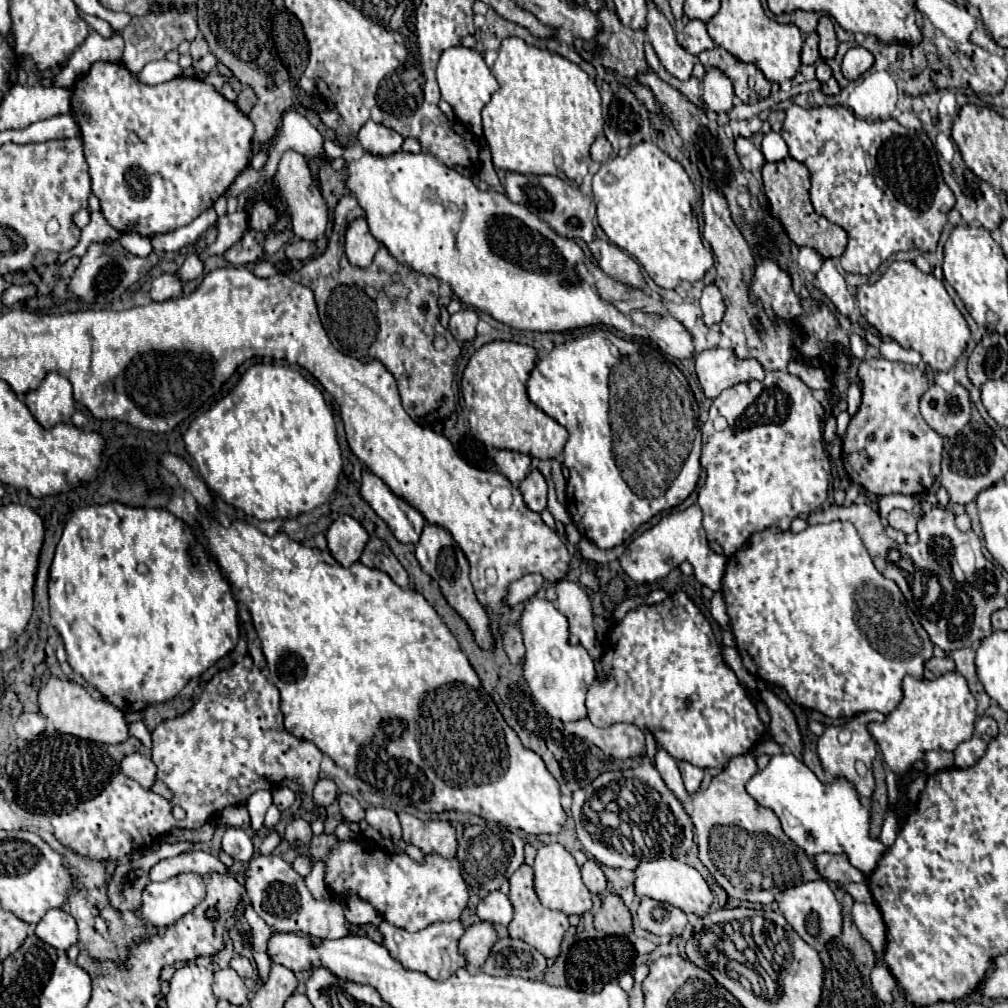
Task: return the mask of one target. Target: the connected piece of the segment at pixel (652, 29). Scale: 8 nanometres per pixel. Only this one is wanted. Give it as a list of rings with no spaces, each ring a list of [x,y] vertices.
[[[654,2],[648,4],[648,38],[650,44],[654,46],[660,62],[664,64],[664,68],[676,76],[678,80],[688,80],[692,76],[692,66],[696,62],[696,56],[688,54],[678,42],[676,42],[676,34],[670,26],[670,22],[666,20],[666,16],[662,12],[658,12],[658,8],[654,6]]]

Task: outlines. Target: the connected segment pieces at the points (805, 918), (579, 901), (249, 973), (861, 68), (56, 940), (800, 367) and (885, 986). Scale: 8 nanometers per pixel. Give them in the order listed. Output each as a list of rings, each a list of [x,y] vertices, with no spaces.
[[[826,880],[804,882],[800,886],[786,890],[780,900],[780,910],[782,910],[784,918],[788,920],[788,924],[798,932],[798,936],[817,951],[822,950],[826,942],[830,942],[832,938],[836,938],[842,932],[840,904]]]
[[[558,842],[540,846],[536,852],[536,860],[534,860],[532,868],[534,868],[534,890],[546,908],[560,910],[568,916],[570,914],[582,916],[584,912],[588,912],[592,908],[590,890],[582,882],[580,868],[576,866],[576,860],[572,858],[572,854],[564,846],[560,846]]]
[[[244,956],[232,958],[232,960],[230,960],[230,968],[234,968],[242,978],[252,978],[252,976],[254,976],[254,968],[252,968],[250,960],[244,958]]]
[[[852,48],[844,56],[842,64],[842,74],[846,80],[856,80],[860,78],[866,70],[870,70],[874,64],[874,56],[866,48]]]
[[[48,910],[48,914],[36,924],[36,936],[56,950],[68,950],[78,942],[78,926],[72,914],[64,910]]]
[[[790,362],[788,364],[788,370],[794,376],[798,376],[806,386],[810,386],[812,390],[828,390],[832,386],[830,378],[826,376],[826,372],[822,368],[814,368],[810,364],[804,364],[804,362]]]
[[[876,966],[870,974],[870,980],[872,980],[872,988],[874,988],[876,997],[885,1004],[891,1004],[893,1001],[892,991],[896,986],[896,981],[892,978],[890,970]]]

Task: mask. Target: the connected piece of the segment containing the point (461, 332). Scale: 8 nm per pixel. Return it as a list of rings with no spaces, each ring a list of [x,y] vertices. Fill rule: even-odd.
[[[464,308],[456,314],[452,314],[450,318],[450,332],[456,340],[460,342],[470,342],[476,336],[476,324],[478,324],[478,316],[472,308]]]

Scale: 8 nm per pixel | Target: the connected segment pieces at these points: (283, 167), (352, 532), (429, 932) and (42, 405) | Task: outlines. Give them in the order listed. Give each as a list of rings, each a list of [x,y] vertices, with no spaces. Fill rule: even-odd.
[[[286,150],[280,164],[278,164],[278,172],[274,176],[274,190],[282,192],[286,202],[288,202],[288,212],[292,216],[292,224],[294,224],[294,234],[298,238],[304,240],[316,240],[320,236],[324,236],[326,226],[328,226],[328,204],[322,198],[320,190],[316,188],[308,162],[302,154],[294,152],[294,150]]]
[[[344,514],[332,522],[332,526],[326,532],[326,538],[332,556],[342,566],[352,566],[360,558],[368,542],[368,532],[358,520]]]
[[[386,920],[378,928],[384,934],[384,946],[388,948],[388,952],[394,958],[398,958],[400,962],[404,962],[404,966],[408,966],[408,970],[420,970],[420,972],[428,974],[430,978],[444,980],[444,978],[452,976],[458,968],[466,966],[464,956],[458,952],[458,940],[464,934],[464,926],[460,920],[436,922],[420,932],[414,932],[414,934],[400,930],[400,928],[388,924]]]
[[[48,374],[42,384],[24,396],[32,416],[44,426],[54,428],[60,422],[70,422],[74,414],[74,398],[70,382],[60,374]]]

